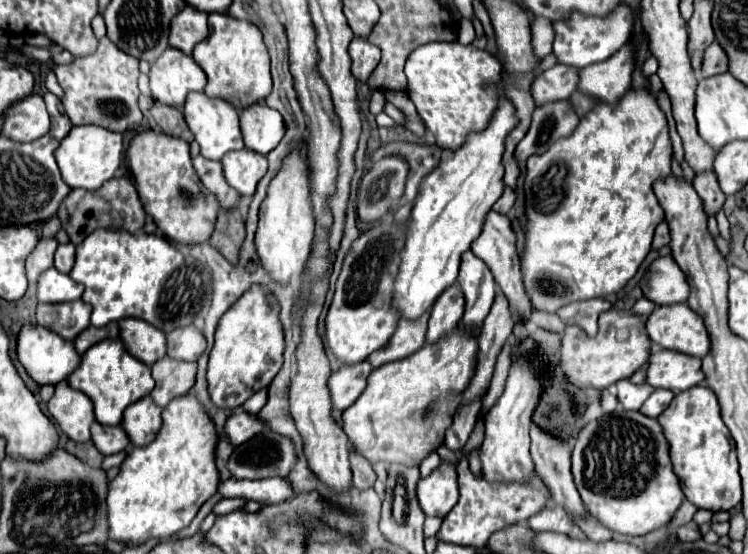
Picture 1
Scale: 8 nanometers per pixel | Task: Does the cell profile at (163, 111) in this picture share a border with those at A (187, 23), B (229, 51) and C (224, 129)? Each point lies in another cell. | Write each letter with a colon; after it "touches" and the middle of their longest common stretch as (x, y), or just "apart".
A: apart
B: apart
C: touches (186, 123)

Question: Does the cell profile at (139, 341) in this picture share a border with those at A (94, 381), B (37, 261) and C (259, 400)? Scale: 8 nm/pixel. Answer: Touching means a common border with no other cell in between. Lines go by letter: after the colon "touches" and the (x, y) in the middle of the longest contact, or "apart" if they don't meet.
A: touches (132, 355)
B: apart
C: apart

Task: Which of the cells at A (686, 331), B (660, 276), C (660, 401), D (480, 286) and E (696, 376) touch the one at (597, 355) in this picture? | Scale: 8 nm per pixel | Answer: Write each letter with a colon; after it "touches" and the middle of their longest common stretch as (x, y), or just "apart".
A: touches (647, 334)
B: apart
C: apart
D: apart
E: touches (649, 357)

